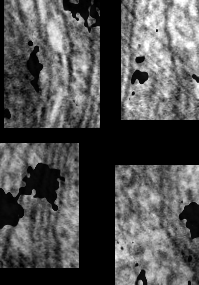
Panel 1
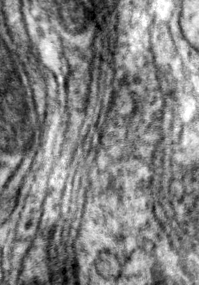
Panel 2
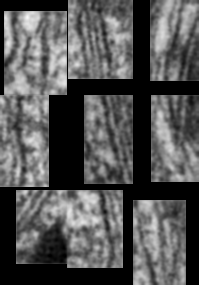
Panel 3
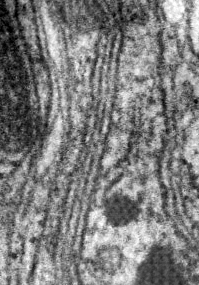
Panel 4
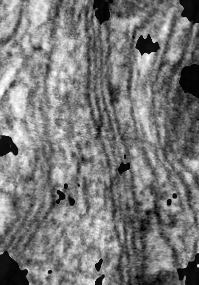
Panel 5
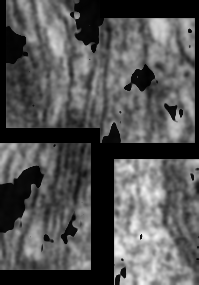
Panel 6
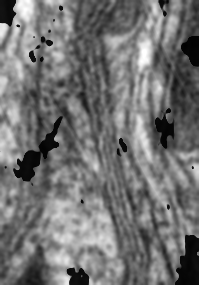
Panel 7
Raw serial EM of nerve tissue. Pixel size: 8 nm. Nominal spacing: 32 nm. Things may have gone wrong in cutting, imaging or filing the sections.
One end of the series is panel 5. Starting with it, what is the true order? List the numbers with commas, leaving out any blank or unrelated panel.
5, 6, 1, 2, 7, 3, 4

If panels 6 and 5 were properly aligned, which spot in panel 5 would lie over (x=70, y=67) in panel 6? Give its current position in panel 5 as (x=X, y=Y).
(x=129, y=79)

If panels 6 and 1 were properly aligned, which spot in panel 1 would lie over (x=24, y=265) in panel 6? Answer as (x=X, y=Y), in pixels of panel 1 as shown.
(x=10, y=258)

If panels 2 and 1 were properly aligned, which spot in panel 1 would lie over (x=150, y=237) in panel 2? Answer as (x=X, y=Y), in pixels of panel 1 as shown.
(x=165, y=251)

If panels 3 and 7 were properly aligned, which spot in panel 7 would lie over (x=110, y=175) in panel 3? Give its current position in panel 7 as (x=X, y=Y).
(x=97, y=184)

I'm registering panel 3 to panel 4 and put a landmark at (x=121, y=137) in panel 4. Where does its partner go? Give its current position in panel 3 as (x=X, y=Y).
(x=94, y=131)

